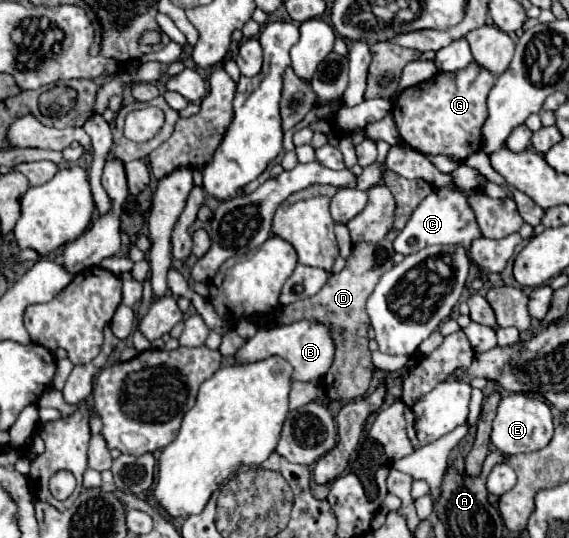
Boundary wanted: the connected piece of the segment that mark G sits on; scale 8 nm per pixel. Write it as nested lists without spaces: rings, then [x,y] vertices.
[[[470,63],[466,69],[460,73],[438,73],[432,79],[410,87],[400,93],[392,115],[396,121],[396,127],[400,131],[400,137],[416,151],[420,153],[444,153],[456,159],[466,159],[474,151],[480,151],[480,125],[484,123],[486,117],[486,95],[494,85],[494,75],[488,73],[486,69],[480,69],[480,65]]]

